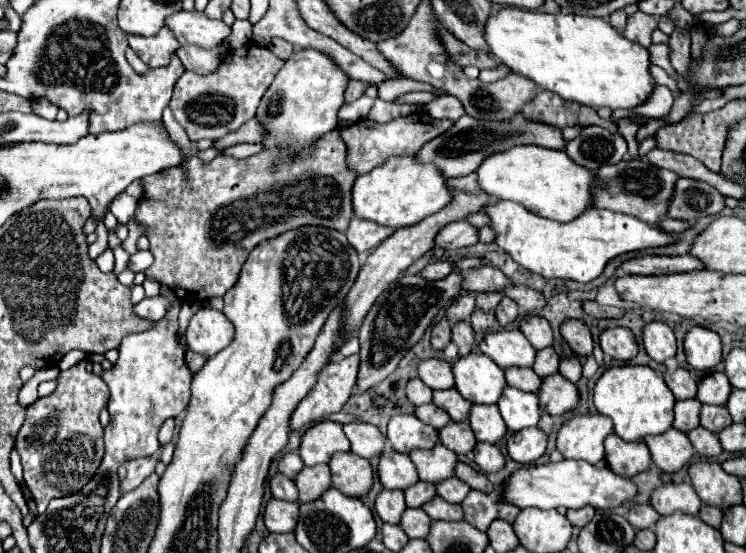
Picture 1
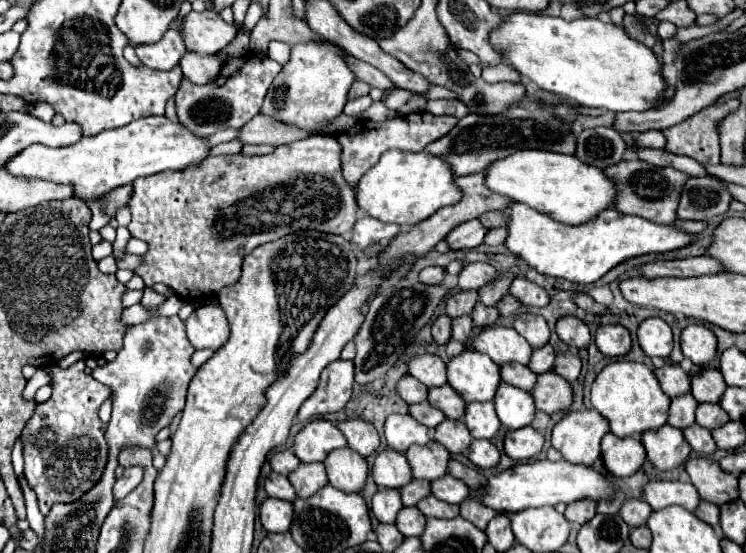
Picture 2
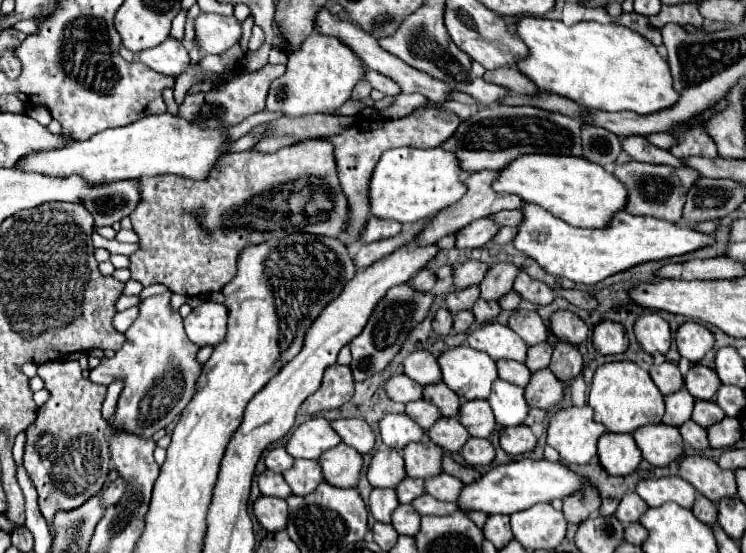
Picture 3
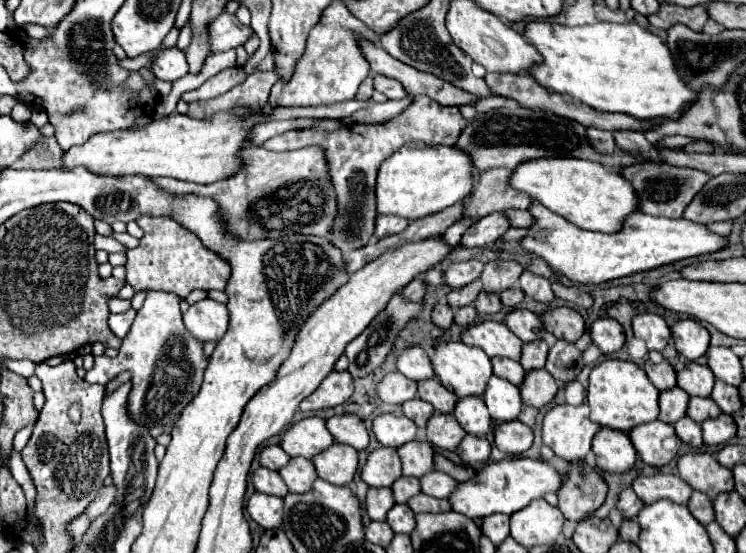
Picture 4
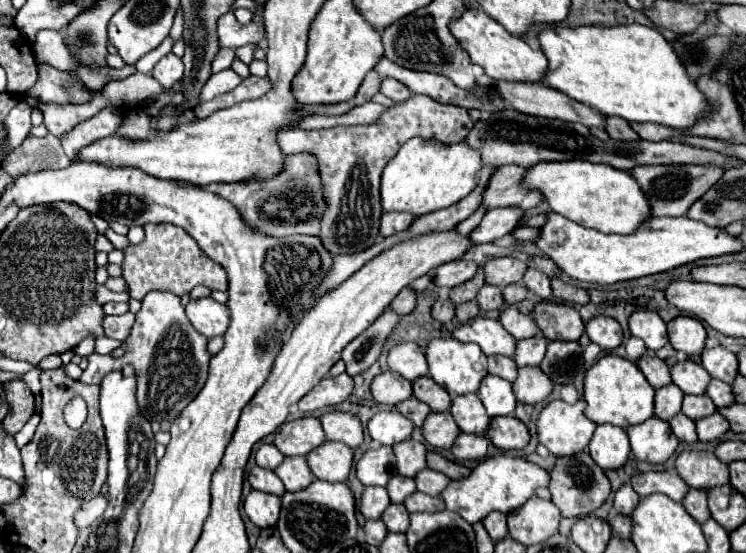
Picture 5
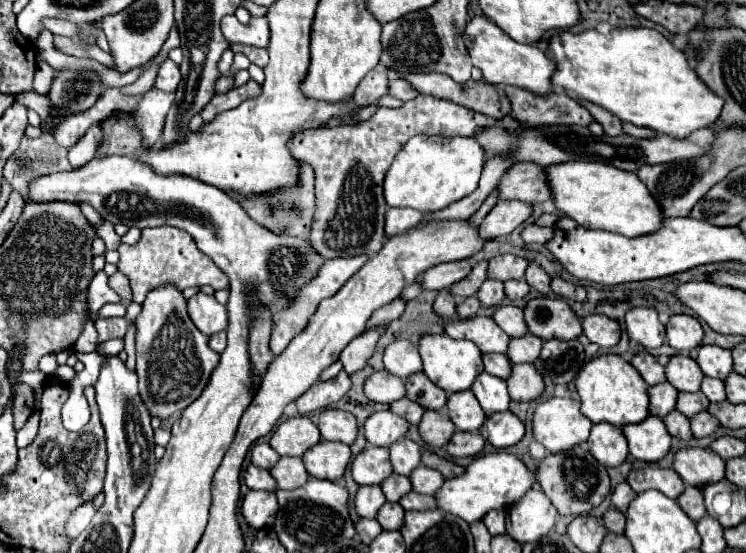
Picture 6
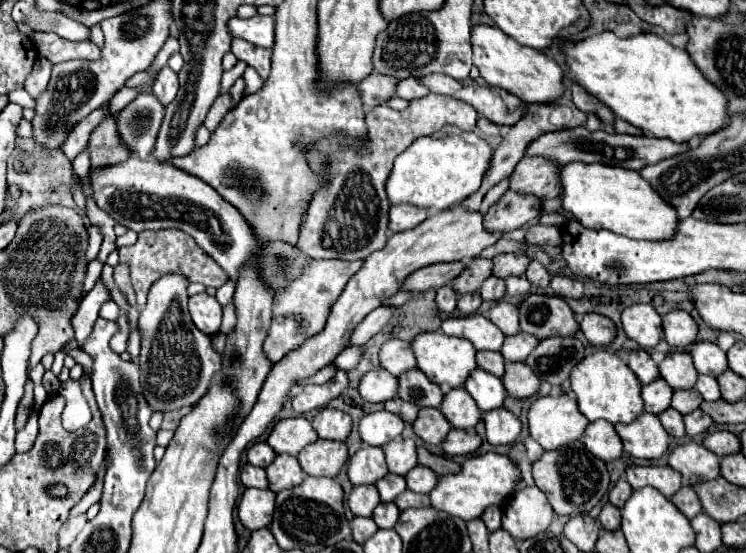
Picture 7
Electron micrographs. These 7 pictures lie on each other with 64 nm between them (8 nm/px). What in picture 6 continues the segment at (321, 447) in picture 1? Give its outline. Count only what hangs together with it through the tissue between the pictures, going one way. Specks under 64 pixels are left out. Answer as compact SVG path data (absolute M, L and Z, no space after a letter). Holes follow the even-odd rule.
M306 416L284 420L270 438L270 446L280 456L302 456L308 448L312 448L318 442L320 442L320 430Z

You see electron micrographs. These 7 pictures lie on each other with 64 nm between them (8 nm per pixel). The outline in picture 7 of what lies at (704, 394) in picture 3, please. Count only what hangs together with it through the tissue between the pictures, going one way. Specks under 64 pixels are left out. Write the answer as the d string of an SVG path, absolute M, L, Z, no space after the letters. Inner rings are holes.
M670 352L658 364L660 378L664 378L674 390L694 388L698 372L692 364L692 356L688 352Z

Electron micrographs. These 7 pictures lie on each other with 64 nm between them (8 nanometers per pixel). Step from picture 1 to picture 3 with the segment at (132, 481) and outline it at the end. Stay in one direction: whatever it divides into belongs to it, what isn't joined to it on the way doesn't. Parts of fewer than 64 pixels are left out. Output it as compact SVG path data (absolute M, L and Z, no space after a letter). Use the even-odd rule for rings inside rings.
M116 478L116 480L114 480L108 488L104 488L104 492L102 492L102 504L104 504L104 508L116 504L124 492L126 492L126 486L120 482L120 478Z

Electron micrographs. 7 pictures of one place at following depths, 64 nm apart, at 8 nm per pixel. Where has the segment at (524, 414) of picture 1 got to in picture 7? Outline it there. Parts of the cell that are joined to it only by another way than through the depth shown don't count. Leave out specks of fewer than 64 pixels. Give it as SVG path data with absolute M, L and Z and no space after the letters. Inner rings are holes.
M480 368L470 372L468 382L464 382L462 388L466 388L466 392L476 400L476 404L482 412L500 408L504 404L504 398L506 398L502 380L480 370Z

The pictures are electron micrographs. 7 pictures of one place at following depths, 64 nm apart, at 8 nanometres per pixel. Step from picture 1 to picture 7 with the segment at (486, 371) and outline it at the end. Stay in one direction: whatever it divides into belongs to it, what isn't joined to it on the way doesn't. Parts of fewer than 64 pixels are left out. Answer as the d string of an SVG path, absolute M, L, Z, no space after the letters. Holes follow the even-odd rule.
M420 332L412 340L412 350L416 356L416 368L422 370L432 382L442 384L448 382L450 388L460 388L470 372L476 368L476 348L472 348L470 340L452 338L444 332Z

